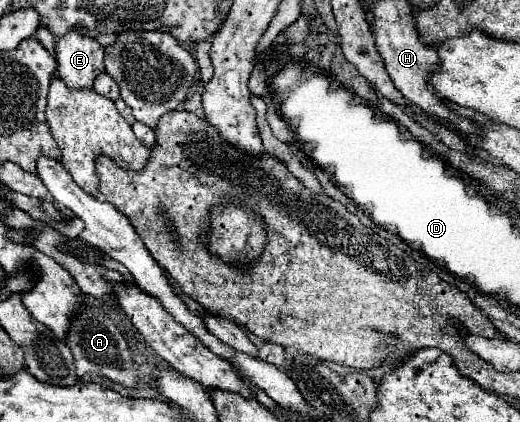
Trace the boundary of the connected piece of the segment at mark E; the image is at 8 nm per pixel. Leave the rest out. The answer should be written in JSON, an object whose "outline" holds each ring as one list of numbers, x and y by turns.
{"outline":[[78,27,66,31,66,35,56,37,56,61,58,75,68,87,92,87,98,73,102,73,104,47,90,35,82,35]]}

